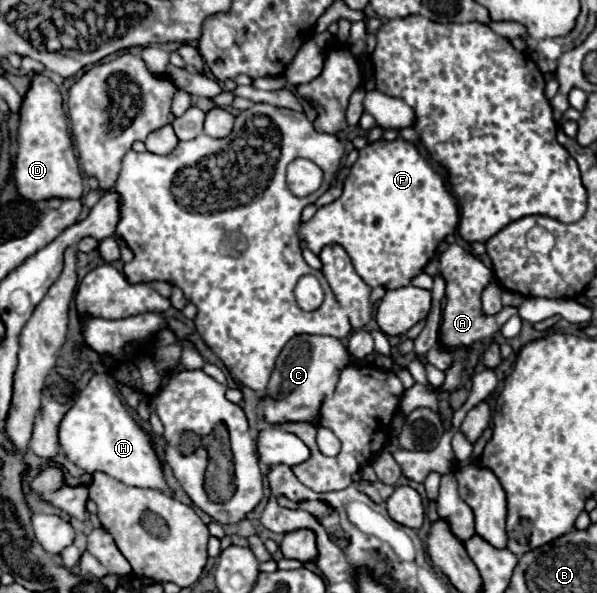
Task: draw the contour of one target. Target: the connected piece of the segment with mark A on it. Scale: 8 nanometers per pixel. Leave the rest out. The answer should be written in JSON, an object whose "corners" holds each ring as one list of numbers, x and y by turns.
{"corners":[[450,244,448,250,442,252,440,274,446,282,446,304,442,308,442,324,440,324,440,332,438,332,438,342,446,350,458,350,462,346,472,346,478,340,492,338,510,316,518,314,518,310,513,306,503,307,494,316,486,316,482,312,480,294,490,282,494,282,494,274,490,268,486,268,480,262,480,258,476,258,472,252,464,250,462,246]]}

